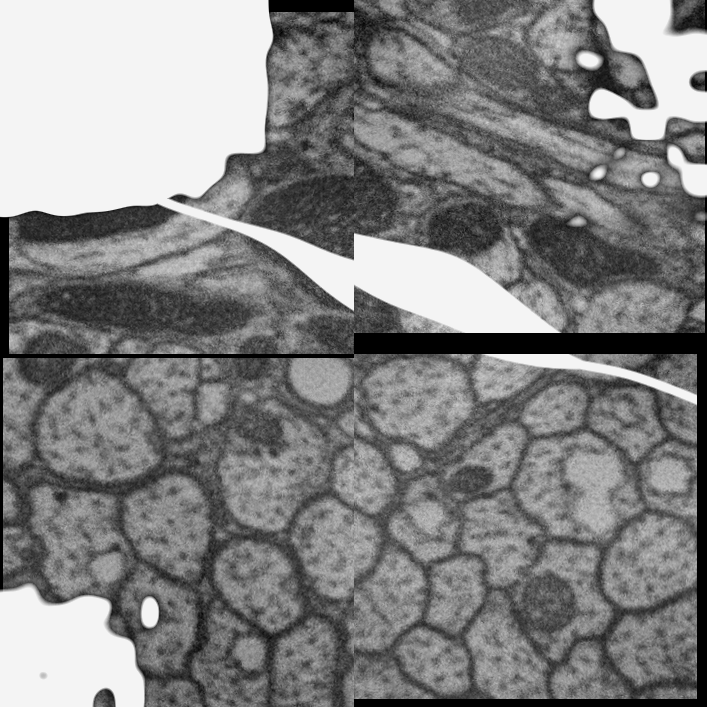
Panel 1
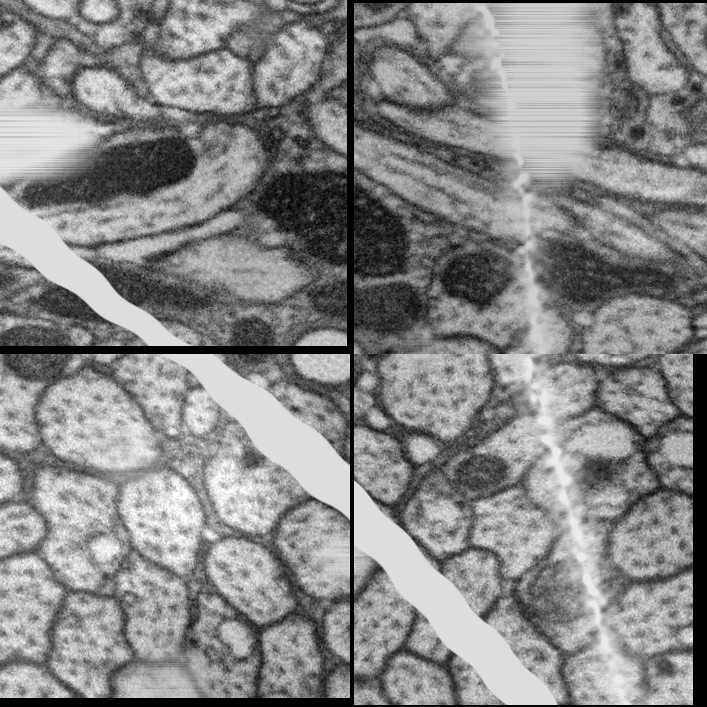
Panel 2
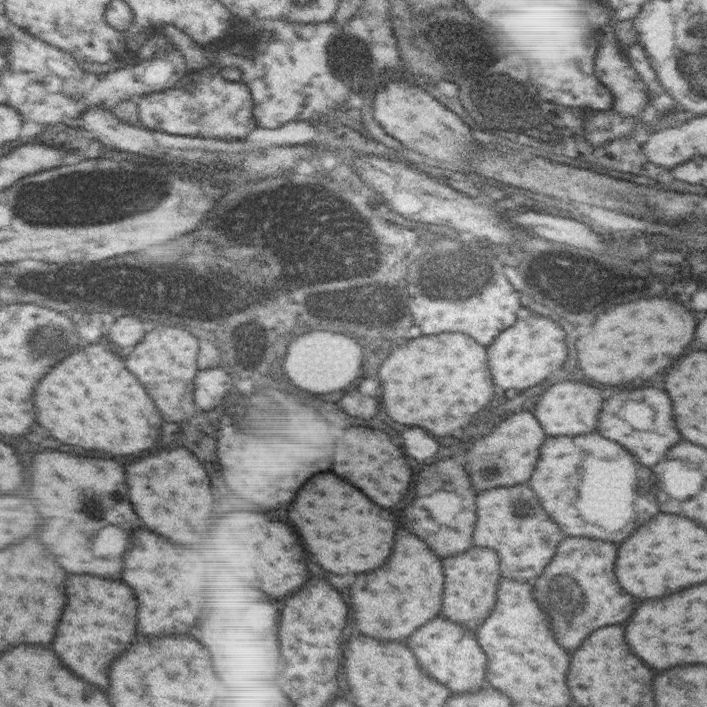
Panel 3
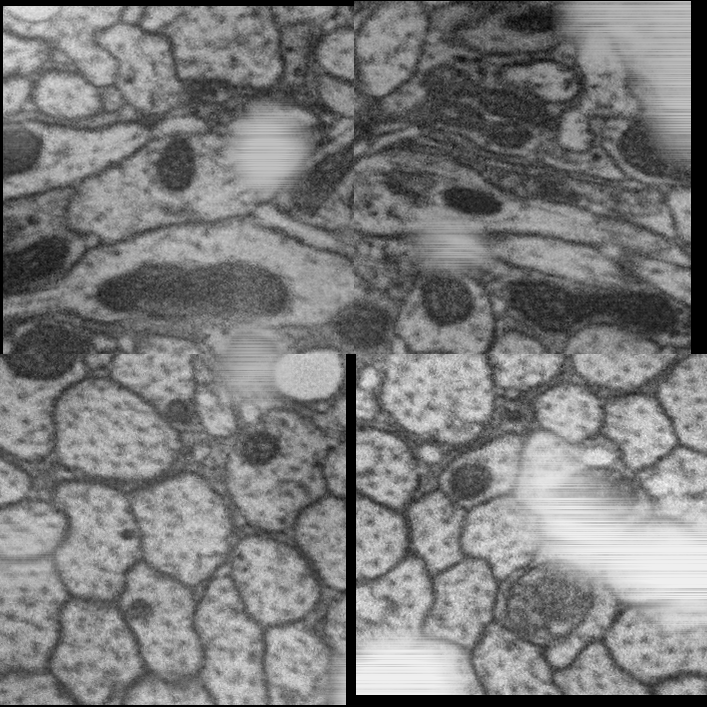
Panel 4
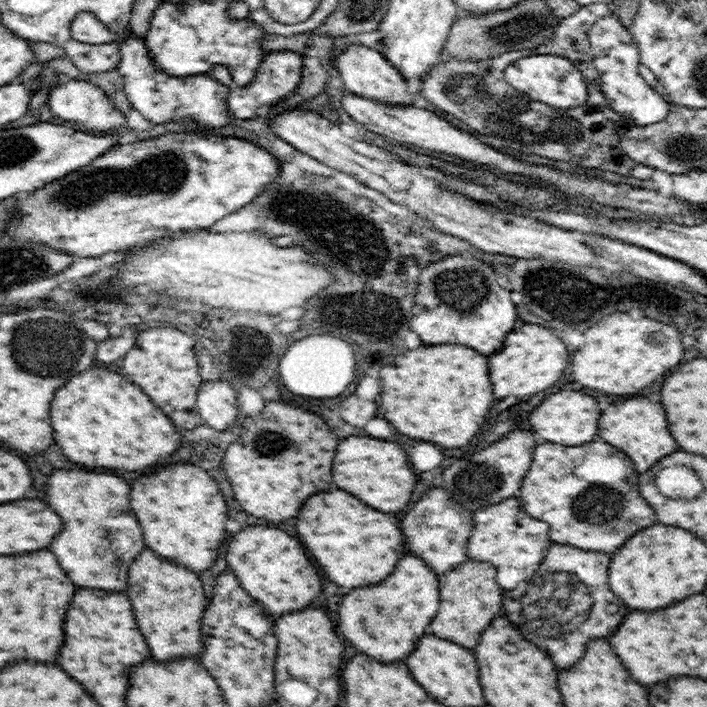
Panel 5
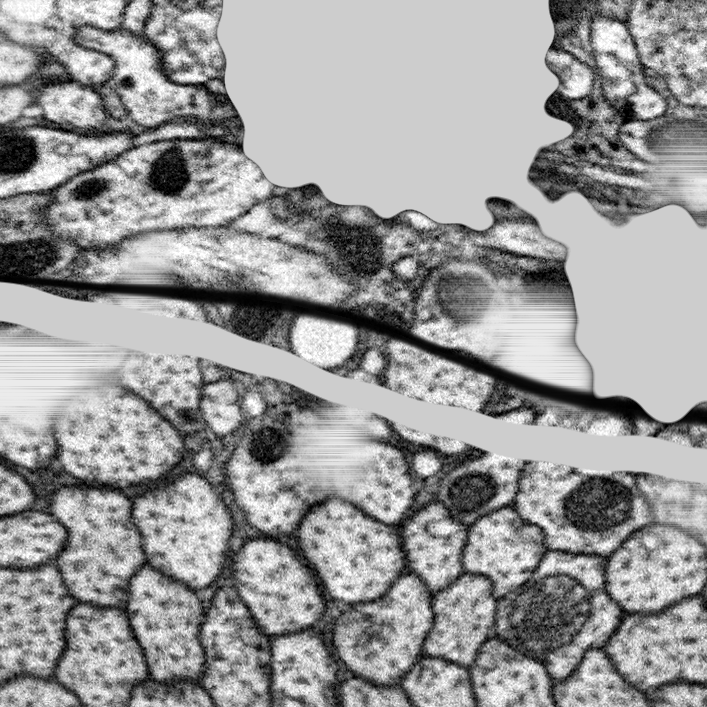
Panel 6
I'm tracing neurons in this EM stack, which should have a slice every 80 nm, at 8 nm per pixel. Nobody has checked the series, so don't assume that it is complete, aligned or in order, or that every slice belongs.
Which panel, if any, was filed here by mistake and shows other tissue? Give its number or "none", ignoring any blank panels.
none

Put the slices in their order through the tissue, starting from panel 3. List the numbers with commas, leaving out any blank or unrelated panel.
3, 1, 2, 5, 6, 4

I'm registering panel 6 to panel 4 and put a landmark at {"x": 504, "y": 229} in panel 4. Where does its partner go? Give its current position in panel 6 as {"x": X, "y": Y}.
{"x": 521, "y": 222}

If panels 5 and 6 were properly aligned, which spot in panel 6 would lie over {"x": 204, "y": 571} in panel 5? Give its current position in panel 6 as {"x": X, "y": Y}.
{"x": 202, "y": 581}

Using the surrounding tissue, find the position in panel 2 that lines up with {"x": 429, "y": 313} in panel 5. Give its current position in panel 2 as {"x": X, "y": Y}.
{"x": 446, "y": 307}

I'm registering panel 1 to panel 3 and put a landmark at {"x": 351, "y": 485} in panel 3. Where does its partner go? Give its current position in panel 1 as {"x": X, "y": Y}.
{"x": 348, "y": 503}

